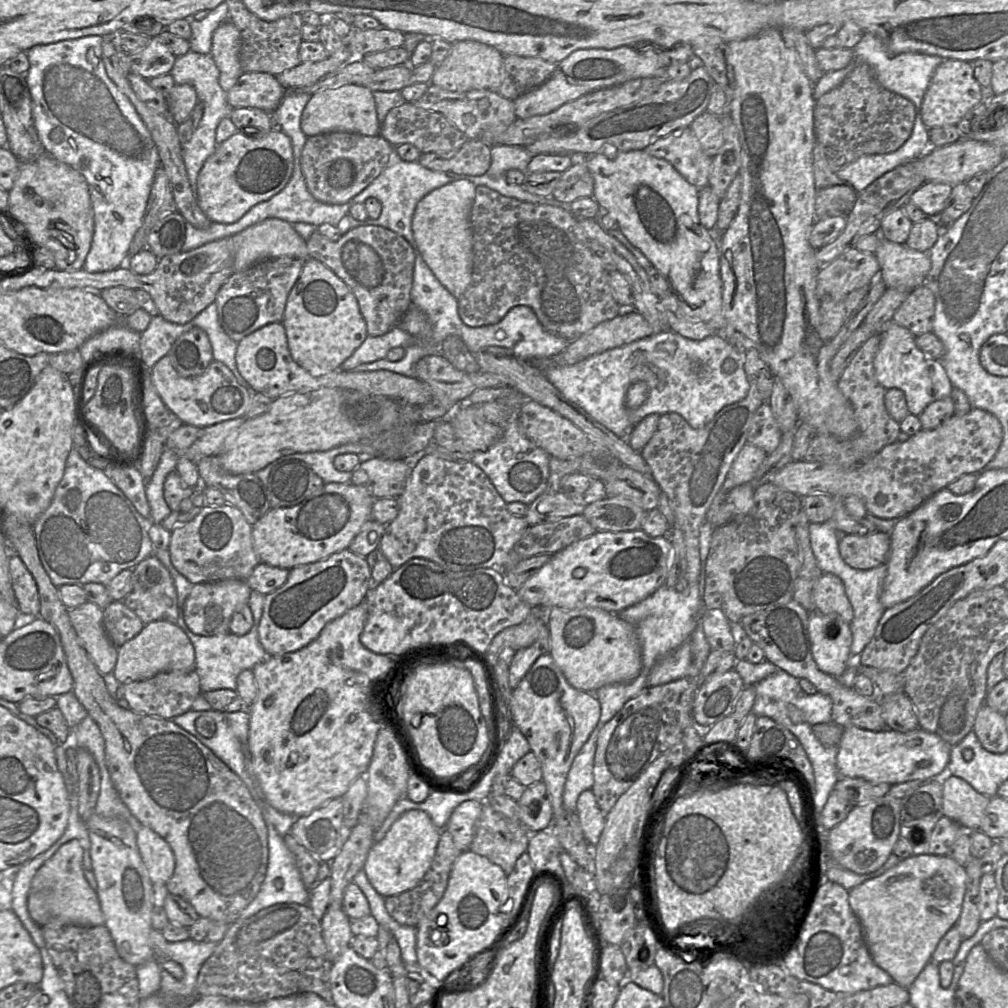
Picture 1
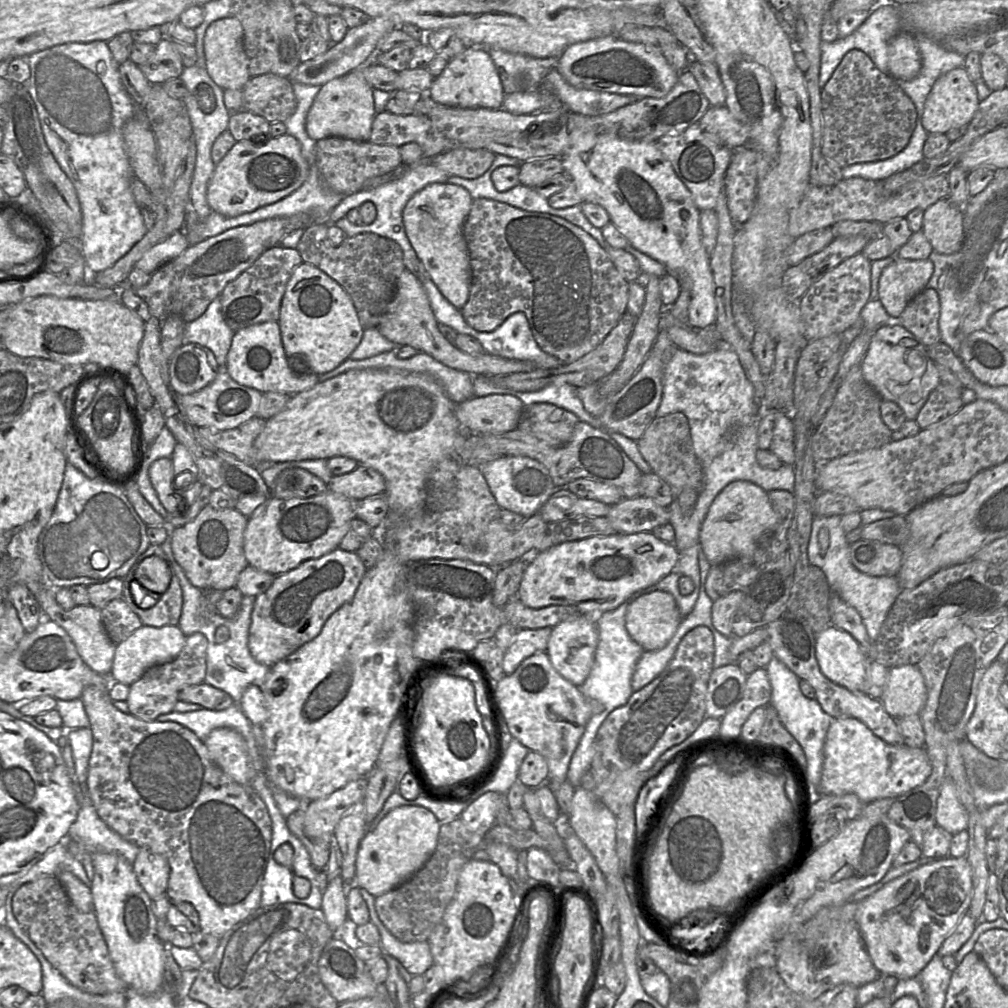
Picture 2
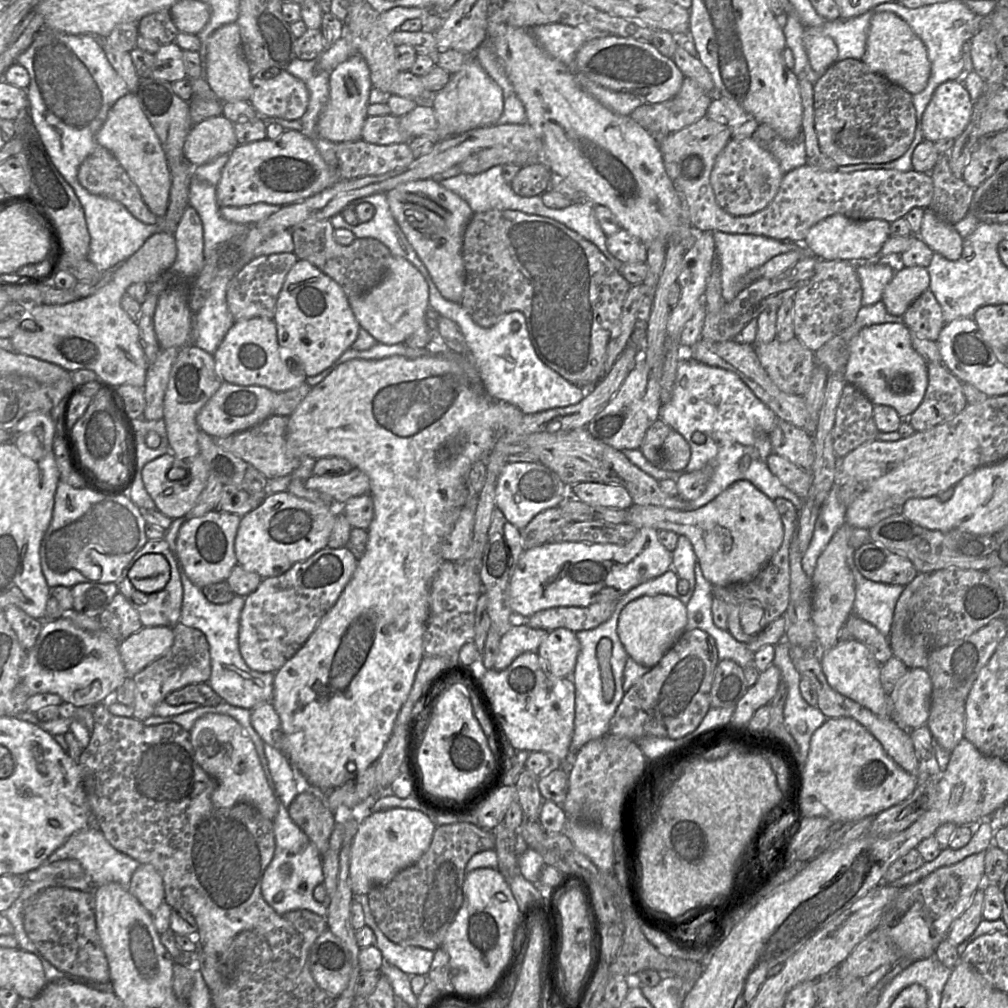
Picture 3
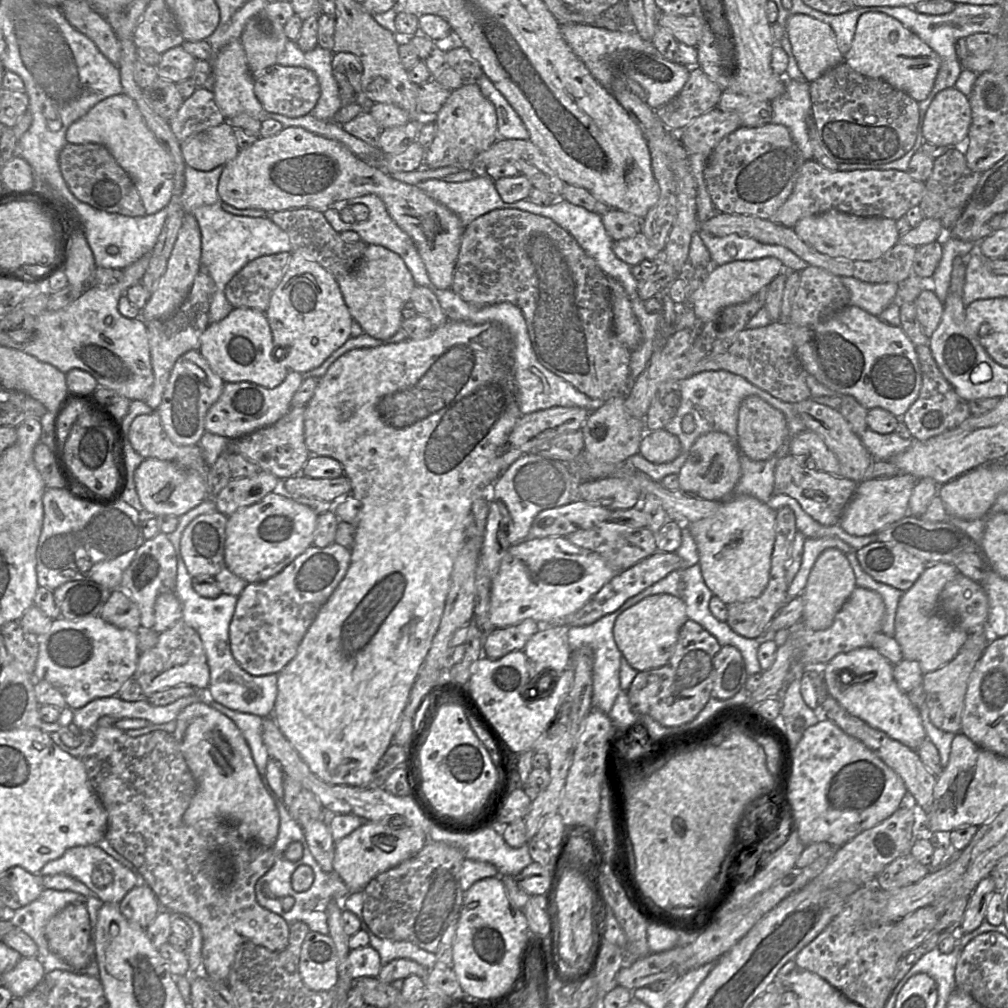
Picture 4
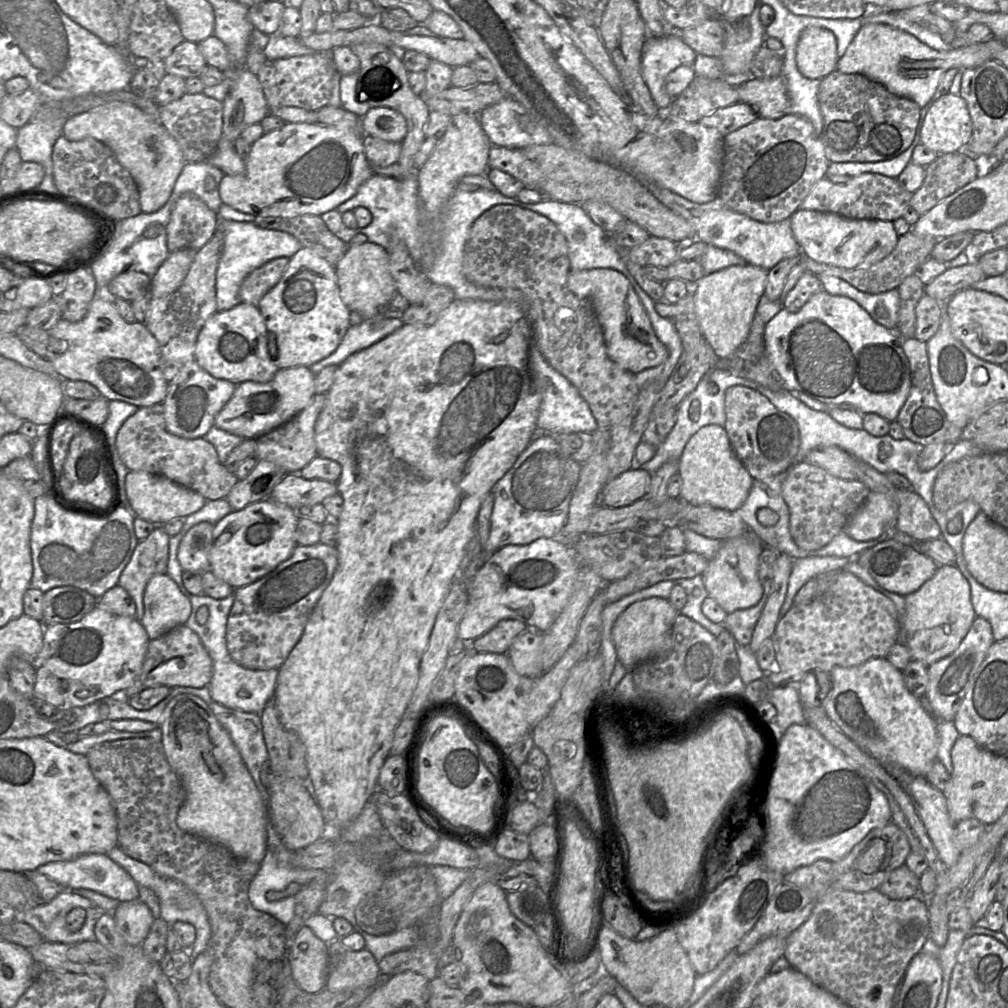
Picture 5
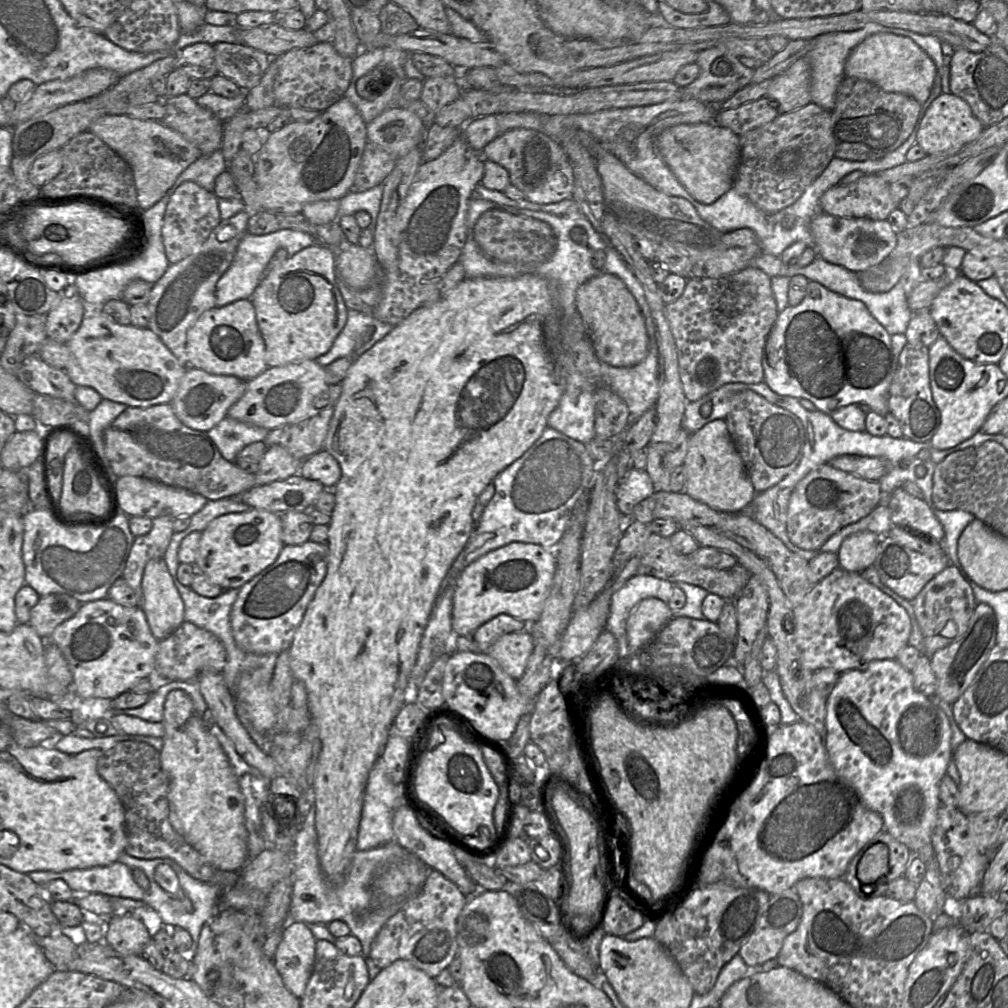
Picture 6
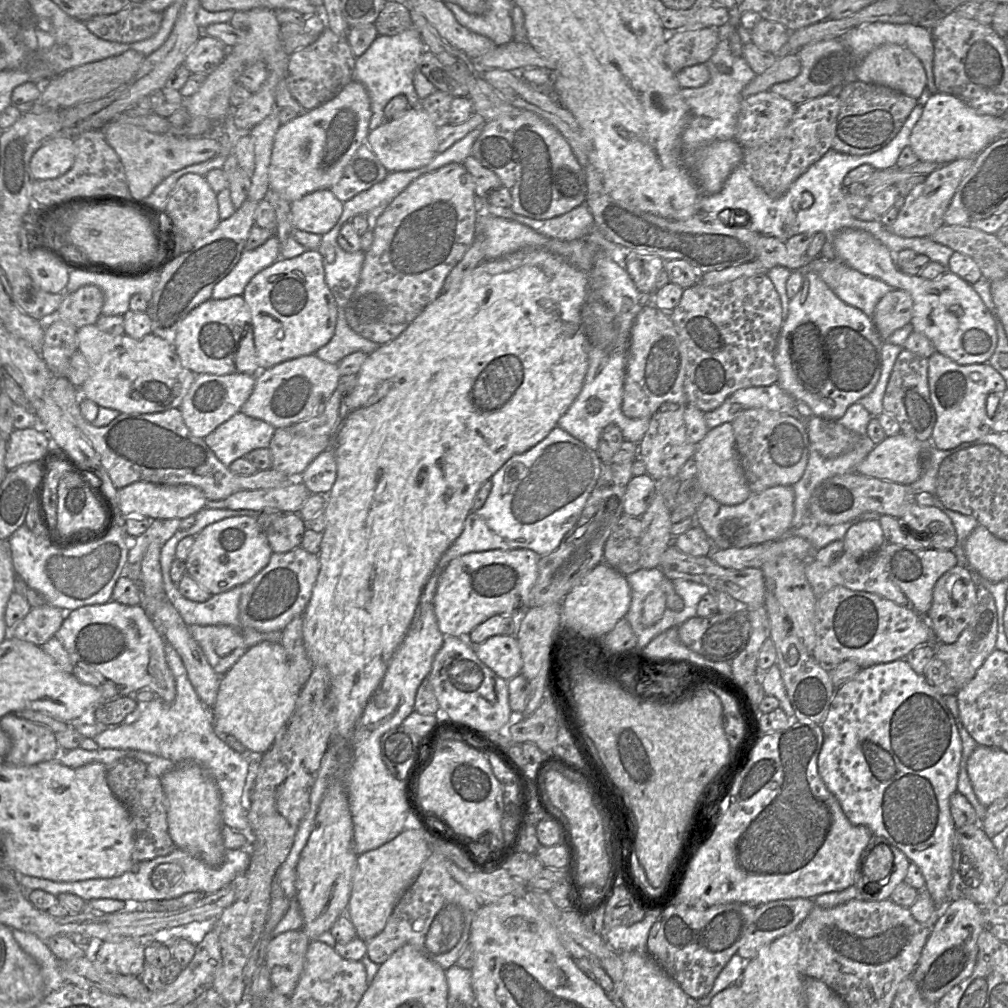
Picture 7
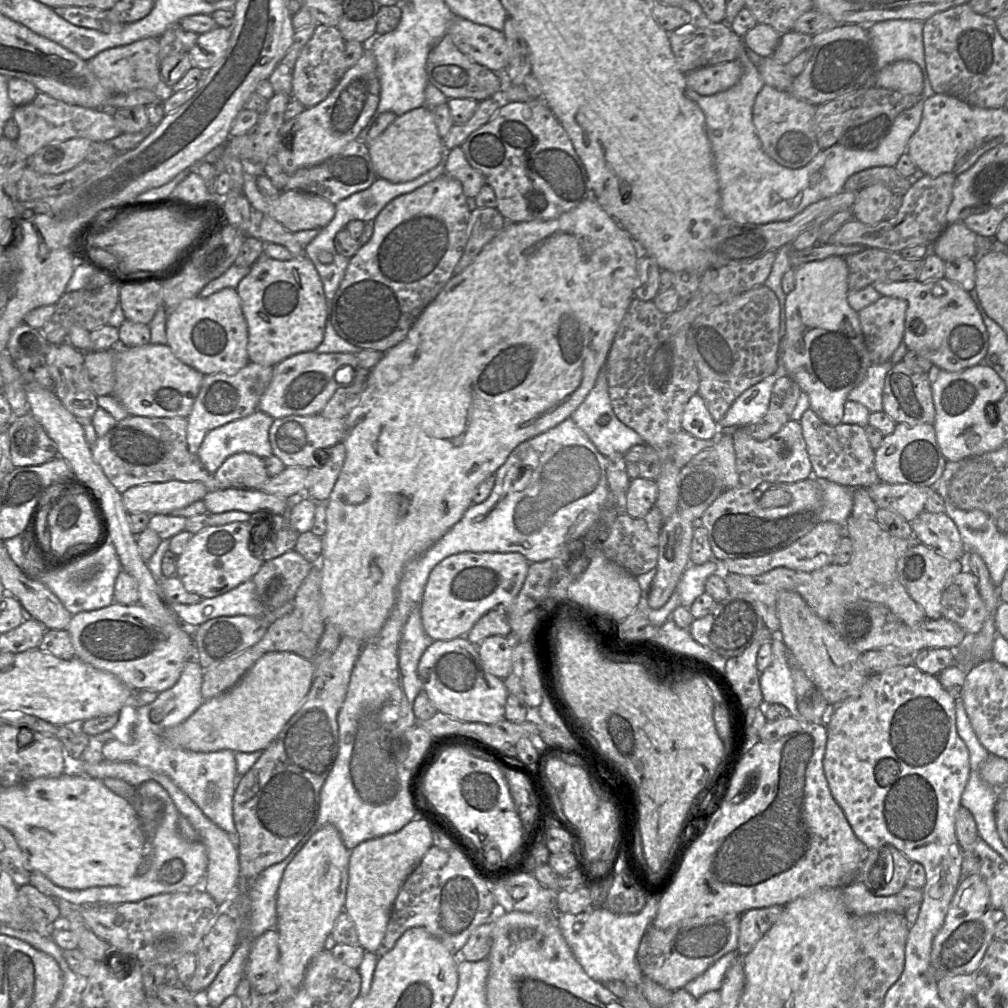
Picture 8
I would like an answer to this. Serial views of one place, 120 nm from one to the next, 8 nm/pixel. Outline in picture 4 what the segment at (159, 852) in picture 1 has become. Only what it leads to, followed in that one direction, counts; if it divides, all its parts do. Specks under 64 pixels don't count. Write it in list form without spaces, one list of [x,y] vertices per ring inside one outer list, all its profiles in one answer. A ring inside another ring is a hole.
[[[147,884],[131,889],[119,903],[123,916],[131,923],[146,929],[162,910],[162,906]]]

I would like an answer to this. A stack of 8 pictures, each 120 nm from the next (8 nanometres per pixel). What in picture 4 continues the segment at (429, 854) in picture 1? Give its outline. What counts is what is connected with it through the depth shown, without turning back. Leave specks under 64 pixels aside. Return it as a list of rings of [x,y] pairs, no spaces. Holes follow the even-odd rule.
[[[367,821],[335,843],[333,870],[346,884],[349,893],[362,892],[374,877],[417,854],[427,841],[427,834],[419,827],[393,829],[387,824]]]

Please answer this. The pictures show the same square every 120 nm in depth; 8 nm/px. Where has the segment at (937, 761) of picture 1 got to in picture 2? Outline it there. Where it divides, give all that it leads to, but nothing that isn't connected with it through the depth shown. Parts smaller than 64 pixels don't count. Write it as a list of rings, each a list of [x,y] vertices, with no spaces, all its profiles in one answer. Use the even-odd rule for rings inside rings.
[[[851,717],[832,720],[826,734],[821,780],[816,788],[817,795],[855,794],[864,804],[877,799],[898,798],[919,786],[930,776],[931,763],[923,748],[906,745],[891,745],[877,737],[863,722]]]

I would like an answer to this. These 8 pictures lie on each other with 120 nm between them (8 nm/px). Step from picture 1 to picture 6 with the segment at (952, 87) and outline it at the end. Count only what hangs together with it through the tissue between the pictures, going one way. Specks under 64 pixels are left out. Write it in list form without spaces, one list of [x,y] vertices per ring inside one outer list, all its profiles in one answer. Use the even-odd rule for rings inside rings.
[[[941,93],[927,109],[916,136],[918,144],[927,155],[936,155],[946,151],[956,151],[963,145],[975,140],[984,126],[972,113],[970,106],[951,93]]]

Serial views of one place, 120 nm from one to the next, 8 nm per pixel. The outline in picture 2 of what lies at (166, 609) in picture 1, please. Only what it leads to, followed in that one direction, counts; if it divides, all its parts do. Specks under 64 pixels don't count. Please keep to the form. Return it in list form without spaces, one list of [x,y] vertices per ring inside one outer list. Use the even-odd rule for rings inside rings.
[[[151,544],[131,566],[126,576],[123,578],[123,600],[131,610],[140,618],[145,626],[162,627],[168,625],[178,625],[182,611],[182,589],[173,567],[167,555],[160,545]],[[149,556],[158,556],[167,562],[171,573],[171,580],[167,590],[160,595],[159,600],[150,608],[141,608],[131,594],[130,582],[134,578],[134,573],[142,560]]]

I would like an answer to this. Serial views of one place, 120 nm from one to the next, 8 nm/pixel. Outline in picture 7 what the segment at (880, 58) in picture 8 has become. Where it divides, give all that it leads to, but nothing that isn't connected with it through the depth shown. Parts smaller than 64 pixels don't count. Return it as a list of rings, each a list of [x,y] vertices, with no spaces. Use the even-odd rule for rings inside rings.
[[[873,22],[860,25],[859,27],[844,34],[841,39],[856,56],[862,60],[868,53],[883,44],[897,44],[910,50],[922,63],[927,77],[927,89],[933,95],[938,93],[933,76],[934,45],[931,30],[913,24],[894,24],[887,22]]]

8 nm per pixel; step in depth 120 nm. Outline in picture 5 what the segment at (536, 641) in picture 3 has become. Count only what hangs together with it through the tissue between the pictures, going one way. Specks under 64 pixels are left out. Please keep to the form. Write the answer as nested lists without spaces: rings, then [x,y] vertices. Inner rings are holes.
[[[504,619],[498,622],[491,630],[473,641],[476,652],[491,652],[507,654],[513,640],[527,630],[527,625],[515,619]]]

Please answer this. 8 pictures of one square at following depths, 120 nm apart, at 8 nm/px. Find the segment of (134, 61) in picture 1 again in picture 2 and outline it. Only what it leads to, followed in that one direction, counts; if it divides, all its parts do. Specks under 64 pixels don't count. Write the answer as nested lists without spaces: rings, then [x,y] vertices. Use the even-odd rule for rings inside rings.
[[[163,37],[147,62],[139,67],[150,84],[161,85],[169,79],[180,77],[184,69],[169,37]]]

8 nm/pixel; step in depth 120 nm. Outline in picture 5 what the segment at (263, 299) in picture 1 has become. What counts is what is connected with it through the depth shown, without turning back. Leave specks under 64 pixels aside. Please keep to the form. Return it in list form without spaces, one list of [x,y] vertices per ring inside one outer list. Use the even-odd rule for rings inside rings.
[[[276,258],[252,271],[241,284],[241,302],[258,307],[262,297],[279,282],[288,262],[289,258]]]

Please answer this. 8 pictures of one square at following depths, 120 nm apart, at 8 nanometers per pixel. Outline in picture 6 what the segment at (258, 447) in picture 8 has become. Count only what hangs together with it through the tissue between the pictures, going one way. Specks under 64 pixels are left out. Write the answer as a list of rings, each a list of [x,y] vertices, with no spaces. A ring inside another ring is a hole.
[[[226,416],[206,433],[225,460],[236,462],[237,454],[244,447],[263,441],[269,431]]]

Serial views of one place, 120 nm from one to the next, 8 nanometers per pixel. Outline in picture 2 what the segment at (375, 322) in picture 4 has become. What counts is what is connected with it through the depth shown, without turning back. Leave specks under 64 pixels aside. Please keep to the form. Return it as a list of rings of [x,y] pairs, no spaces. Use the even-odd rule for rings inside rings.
[[[405,269],[396,286],[393,299],[385,312],[380,316],[376,328],[389,341],[397,345],[409,345],[418,352],[424,352],[443,363],[444,365],[476,375],[508,375],[520,372],[531,372],[535,365],[526,360],[506,359],[499,356],[482,354],[467,354],[451,344],[438,330],[438,323],[427,293],[421,282],[407,269]]]

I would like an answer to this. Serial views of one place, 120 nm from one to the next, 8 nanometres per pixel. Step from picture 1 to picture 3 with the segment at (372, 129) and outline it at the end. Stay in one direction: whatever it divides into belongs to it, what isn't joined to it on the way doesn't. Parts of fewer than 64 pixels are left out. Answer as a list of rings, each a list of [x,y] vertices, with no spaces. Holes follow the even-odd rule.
[[[359,54],[340,63],[329,75],[329,97],[317,122],[318,135],[334,143],[361,139],[362,128],[368,117],[367,107],[371,92],[370,72]]]

